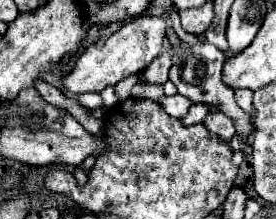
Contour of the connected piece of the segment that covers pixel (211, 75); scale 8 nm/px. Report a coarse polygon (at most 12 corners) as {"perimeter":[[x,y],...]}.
{"perimeter":[[203,43],[173,55],[169,81],[193,103],[219,105],[251,133],[223,83],[225,55]]}

